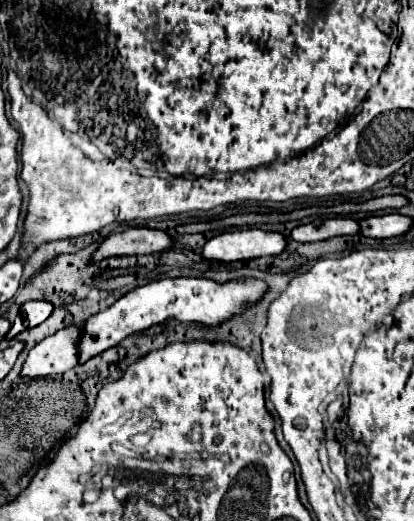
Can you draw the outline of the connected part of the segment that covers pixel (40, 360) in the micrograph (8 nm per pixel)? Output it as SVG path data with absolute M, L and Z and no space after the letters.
M70 325L54 333L52 337L46 337L44 341L36 343L24 365L20 375L22 377L48 377L70 371L74 365L78 365L78 341L80 341L80 327Z

